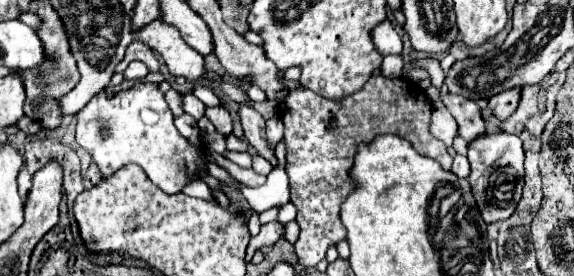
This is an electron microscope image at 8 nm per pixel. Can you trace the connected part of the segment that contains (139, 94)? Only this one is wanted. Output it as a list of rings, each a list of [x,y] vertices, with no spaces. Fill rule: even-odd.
[[[138,82],[134,88],[122,90],[112,98],[100,92],[76,114],[76,118],[76,140],[96,160],[102,176],[110,176],[124,164],[138,164],[166,194],[178,194],[188,182],[200,180],[198,170],[204,166],[202,156],[176,130],[174,116],[158,84]]]

